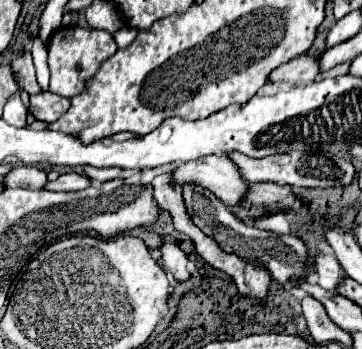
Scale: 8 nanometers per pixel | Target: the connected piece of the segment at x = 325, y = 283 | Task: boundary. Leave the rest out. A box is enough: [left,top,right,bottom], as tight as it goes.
[313,254,345,292]

